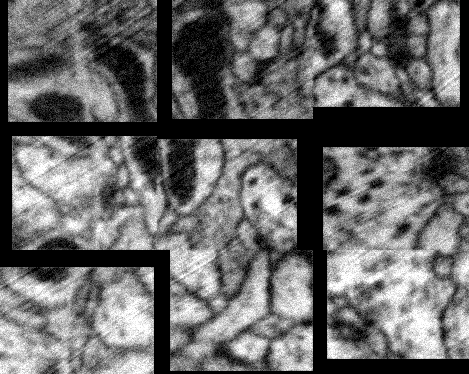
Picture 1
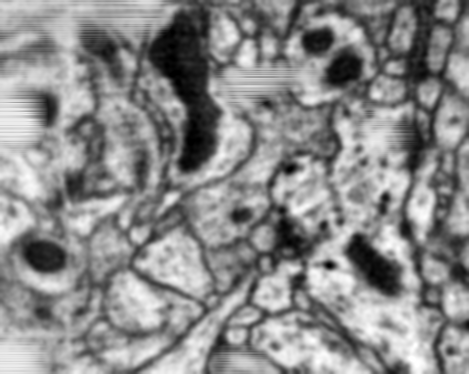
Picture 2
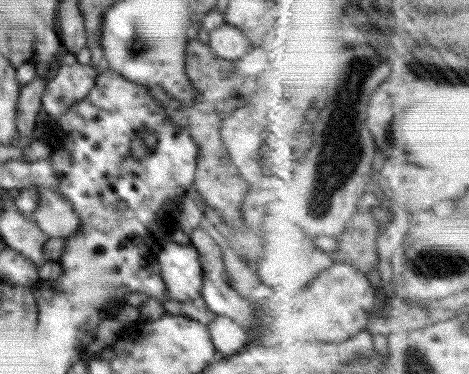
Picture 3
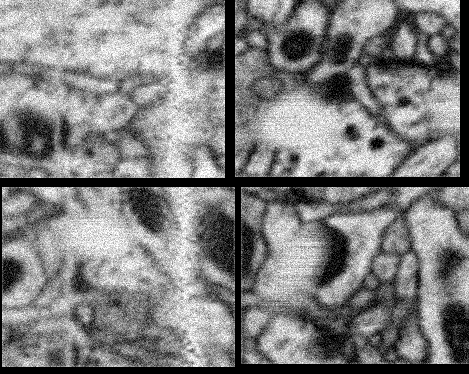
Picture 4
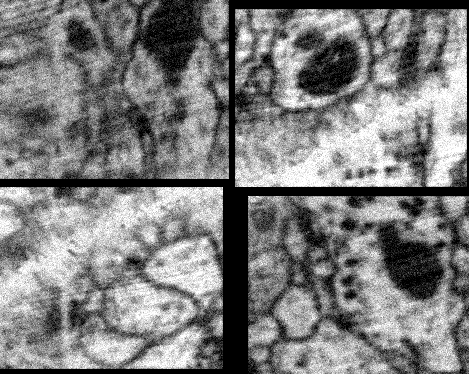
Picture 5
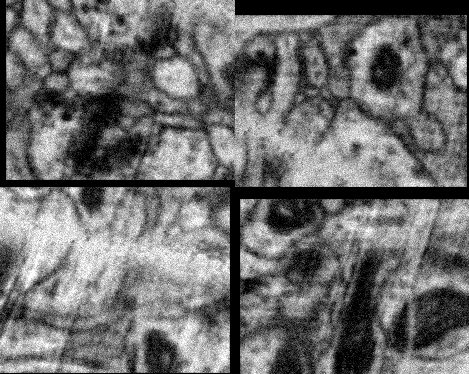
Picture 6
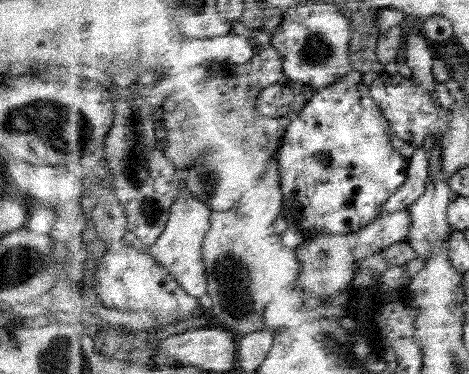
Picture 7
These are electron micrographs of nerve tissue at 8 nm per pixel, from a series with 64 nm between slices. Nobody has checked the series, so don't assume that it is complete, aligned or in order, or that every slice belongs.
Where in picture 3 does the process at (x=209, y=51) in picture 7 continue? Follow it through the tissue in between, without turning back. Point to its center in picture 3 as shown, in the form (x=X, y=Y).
(x=226, y=43)

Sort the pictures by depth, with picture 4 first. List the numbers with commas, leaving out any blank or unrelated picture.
4, 7, 6, 3, 1, 2, 5

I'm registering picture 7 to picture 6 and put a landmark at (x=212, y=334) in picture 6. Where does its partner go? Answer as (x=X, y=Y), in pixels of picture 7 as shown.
(x=8, y=339)

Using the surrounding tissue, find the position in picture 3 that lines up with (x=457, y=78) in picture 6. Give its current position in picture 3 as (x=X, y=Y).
(x=218, y=49)

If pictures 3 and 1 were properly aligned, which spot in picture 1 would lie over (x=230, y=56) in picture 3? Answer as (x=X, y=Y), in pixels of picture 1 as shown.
(x=258, y=60)

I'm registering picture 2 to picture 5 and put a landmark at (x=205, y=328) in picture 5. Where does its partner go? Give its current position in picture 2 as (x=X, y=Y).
(x=209, y=330)

